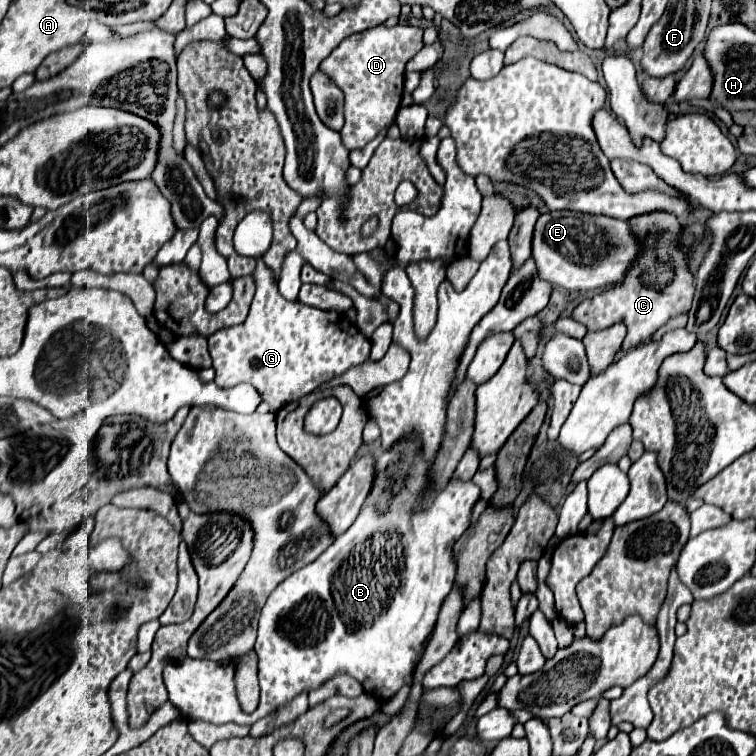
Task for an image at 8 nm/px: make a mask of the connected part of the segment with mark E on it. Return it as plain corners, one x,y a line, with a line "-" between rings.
547,211
541,213
533,231
533,259
537,265
537,275
543,281
569,291
587,291
621,281
635,253
637,241
633,239
627,223
603,215
597,217
577,211

